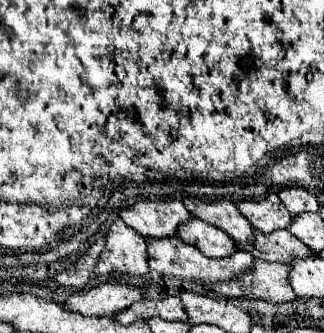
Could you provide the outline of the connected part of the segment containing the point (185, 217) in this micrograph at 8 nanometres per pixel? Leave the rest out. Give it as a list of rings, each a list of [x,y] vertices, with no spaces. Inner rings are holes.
[[[137,202],[131,208],[121,210],[121,220],[149,238],[177,236],[179,224],[191,220],[183,202]]]

